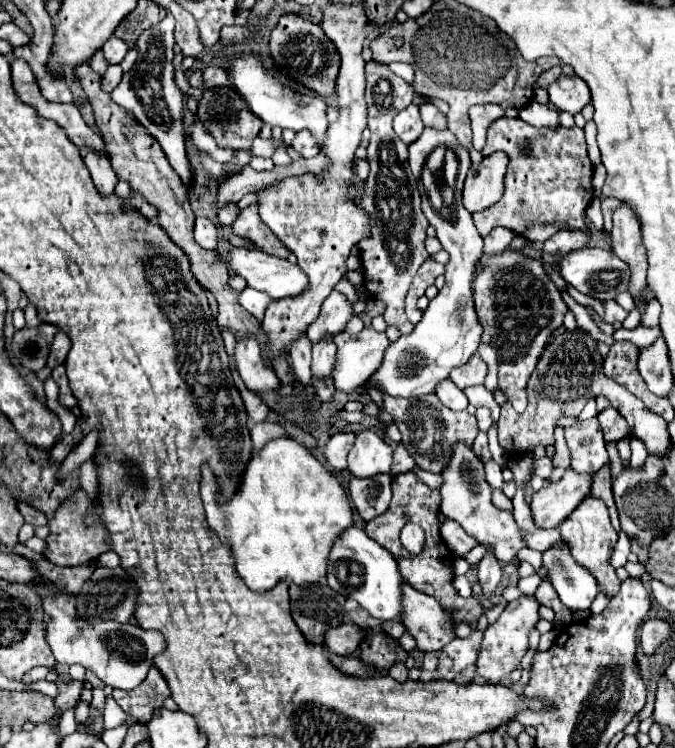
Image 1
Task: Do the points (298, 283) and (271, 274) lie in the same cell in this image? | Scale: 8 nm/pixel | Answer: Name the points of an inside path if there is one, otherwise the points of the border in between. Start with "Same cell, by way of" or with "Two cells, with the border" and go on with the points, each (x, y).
Same cell, by way of (283, 279)

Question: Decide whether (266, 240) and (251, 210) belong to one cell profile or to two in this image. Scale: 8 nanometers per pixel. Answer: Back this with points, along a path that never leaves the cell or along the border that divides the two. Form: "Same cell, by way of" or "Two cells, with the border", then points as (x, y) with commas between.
Same cell, by way of (255, 228)

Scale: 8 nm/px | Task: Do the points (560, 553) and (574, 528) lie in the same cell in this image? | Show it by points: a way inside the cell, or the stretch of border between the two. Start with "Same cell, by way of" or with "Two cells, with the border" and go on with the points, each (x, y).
Two cells, with the border (562, 540), (570, 544), (574, 559), (580, 565), (585, 565), (596, 578), (599, 591)

